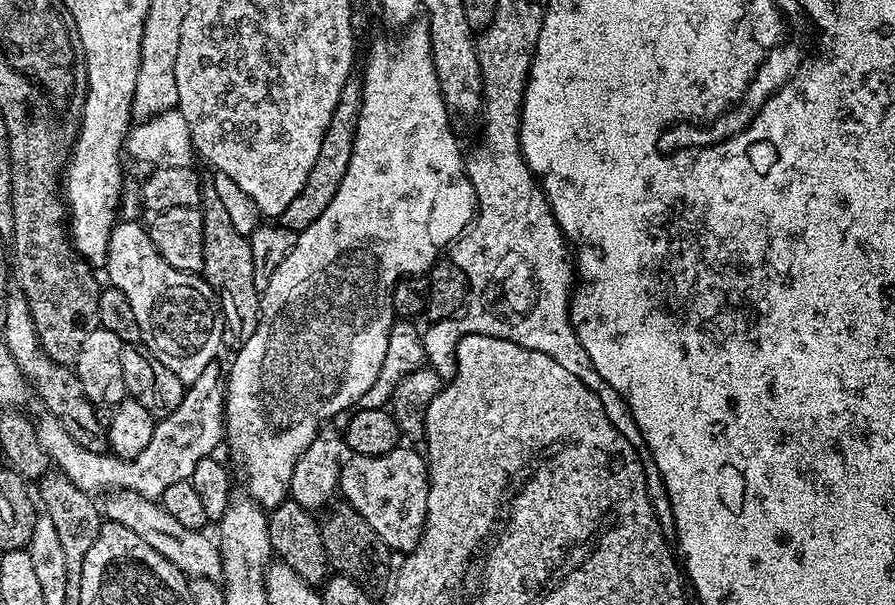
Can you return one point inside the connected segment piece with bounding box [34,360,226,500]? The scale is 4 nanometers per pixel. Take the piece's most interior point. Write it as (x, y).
(192, 432)

